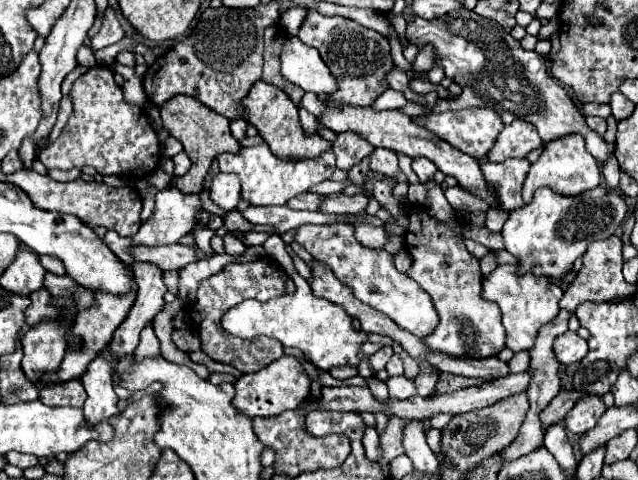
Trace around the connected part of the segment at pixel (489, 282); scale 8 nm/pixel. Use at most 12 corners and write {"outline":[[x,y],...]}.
{"outline":[[498,265],[482,297],[498,303],[506,347],[532,349],[562,289]]}

